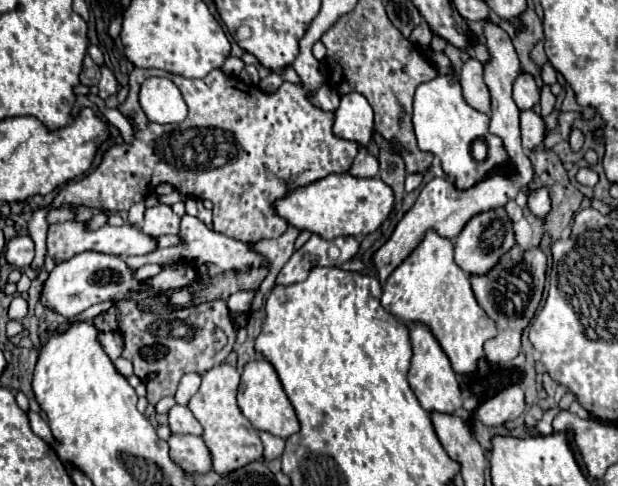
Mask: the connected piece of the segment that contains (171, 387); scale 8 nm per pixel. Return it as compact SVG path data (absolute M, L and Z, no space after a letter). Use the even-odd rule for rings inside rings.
M182 260L170 262L170 264L164 264L164 270L160 274L146 280L148 288L132 290L126 294L126 298L116 302L116 306L120 310L118 330L124 338L124 358L134 364L134 374L144 384L150 382L158 374L164 376L164 382L152 382L152 386L146 386L146 390L148 390L146 398L150 404L156 404L164 396L174 396L182 374L206 372L212 366L222 364L224 358L232 352L236 332L230 322L228 306L222 300L202 302L196 306L186 306L186 308L172 310L172 312L164 312L164 314L142 312L138 308L138 300L154 296L162 288L176 288L180 278L184 280L184 284L194 284L196 276L198 276L196 266L182 262ZM140 346L148 346L148 358L144 358L144 350L140 350Z

